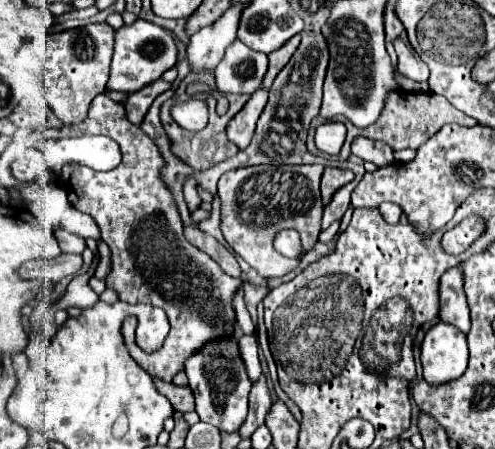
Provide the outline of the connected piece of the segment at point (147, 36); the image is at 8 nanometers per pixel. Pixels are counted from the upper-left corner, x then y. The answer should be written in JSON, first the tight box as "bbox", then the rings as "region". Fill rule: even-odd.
{"bbox":[107,18,177,94],"region":[[[139,18],[131,26],[123,26],[115,34],[115,54],[111,62],[111,78],[107,82],[107,88],[125,94],[137,92],[145,84],[151,84],[157,78],[161,78],[161,74],[173,68],[175,62],[177,62],[177,44],[173,36],[165,28]]]}

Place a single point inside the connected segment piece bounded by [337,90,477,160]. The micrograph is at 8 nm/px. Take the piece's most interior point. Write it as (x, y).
(409, 118)

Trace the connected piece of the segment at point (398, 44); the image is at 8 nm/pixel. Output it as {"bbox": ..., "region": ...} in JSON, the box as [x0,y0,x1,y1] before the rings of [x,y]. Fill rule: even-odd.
{"bbox":[395,40,429,82],"region":[[[395,40],[395,52],[397,52],[397,70],[409,78],[409,80],[415,80],[415,82],[425,82],[429,78],[429,70],[427,66],[421,62],[421,58],[407,46],[403,44],[401,40]]]}

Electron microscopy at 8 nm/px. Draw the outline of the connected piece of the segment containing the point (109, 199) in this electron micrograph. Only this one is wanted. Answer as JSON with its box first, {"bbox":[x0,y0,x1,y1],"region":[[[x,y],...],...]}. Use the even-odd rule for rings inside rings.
{"bbox":[59,94,241,382],"region":[[[99,94],[89,106],[89,114],[81,124],[63,126],[59,136],[85,136],[103,134],[117,140],[123,160],[115,170],[95,172],[81,164],[69,164],[63,190],[73,206],[97,222],[101,238],[111,250],[111,272],[105,278],[107,288],[115,290],[121,302],[127,304],[153,304],[167,312],[171,332],[165,344],[157,352],[143,352],[135,344],[137,320],[125,320],[121,334],[129,356],[153,378],[171,382],[177,372],[183,370],[185,360],[197,354],[205,344],[235,334],[235,310],[233,296],[241,288],[241,278],[227,276],[219,264],[193,244],[185,240],[183,222],[179,218],[173,196],[163,186],[159,168],[163,158],[157,144],[145,136],[125,116],[125,108],[105,94]],[[171,278],[169,290],[163,290],[163,282]]]}

